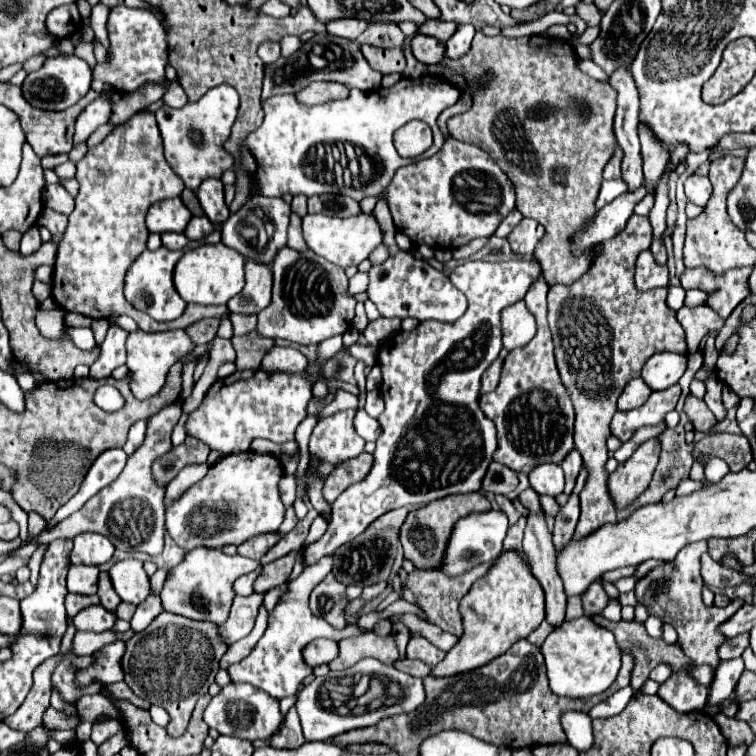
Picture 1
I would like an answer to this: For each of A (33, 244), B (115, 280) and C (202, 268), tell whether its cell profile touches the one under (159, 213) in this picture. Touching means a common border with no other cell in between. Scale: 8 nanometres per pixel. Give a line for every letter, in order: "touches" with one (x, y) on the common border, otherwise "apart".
A: apart
B: touches (149, 208)
C: apart

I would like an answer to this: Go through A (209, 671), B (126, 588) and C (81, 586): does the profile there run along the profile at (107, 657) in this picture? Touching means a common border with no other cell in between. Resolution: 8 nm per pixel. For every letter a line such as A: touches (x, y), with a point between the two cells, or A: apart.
A: touches (121, 662)
B: apart
C: apart

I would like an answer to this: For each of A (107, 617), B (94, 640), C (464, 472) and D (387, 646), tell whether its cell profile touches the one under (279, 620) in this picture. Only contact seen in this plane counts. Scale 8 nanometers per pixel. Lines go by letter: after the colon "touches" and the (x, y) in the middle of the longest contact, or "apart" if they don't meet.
A: apart
B: apart
C: touches (319, 559)
D: touches (350, 637)

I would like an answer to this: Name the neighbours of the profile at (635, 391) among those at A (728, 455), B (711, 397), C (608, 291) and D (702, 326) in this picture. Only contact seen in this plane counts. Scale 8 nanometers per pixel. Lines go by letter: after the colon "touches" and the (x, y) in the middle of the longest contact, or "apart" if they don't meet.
A: apart
B: apart
C: touches (622, 390)
D: apart

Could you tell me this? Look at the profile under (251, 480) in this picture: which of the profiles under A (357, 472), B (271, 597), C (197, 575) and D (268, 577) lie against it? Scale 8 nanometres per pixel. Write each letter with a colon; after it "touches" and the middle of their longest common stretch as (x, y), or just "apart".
A: apart
B: apart
C: touches (203, 547)
D: apart

